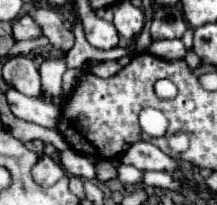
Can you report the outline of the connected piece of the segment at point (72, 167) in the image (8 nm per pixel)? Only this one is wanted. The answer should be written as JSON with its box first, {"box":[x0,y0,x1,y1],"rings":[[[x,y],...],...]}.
{"box":[58,149,96,179],"rings":[[[64,149],[64,151],[58,153],[58,157],[60,157],[60,163],[62,163],[62,167],[64,167],[66,173],[70,173],[74,177],[94,179],[96,169],[94,169],[94,163],[88,157],[76,153],[74,149]]]}

